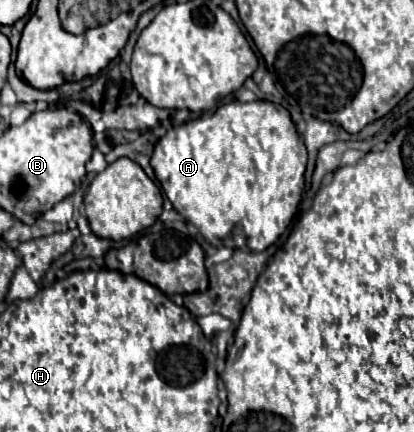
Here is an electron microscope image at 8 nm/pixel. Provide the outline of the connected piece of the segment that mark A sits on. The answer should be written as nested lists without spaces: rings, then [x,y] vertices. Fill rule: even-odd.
[[[232,101],[216,109],[214,115],[186,121],[170,129],[154,147],[152,169],[174,209],[194,223],[214,247],[264,251],[290,225],[304,191],[306,147],[290,113],[270,101]]]

